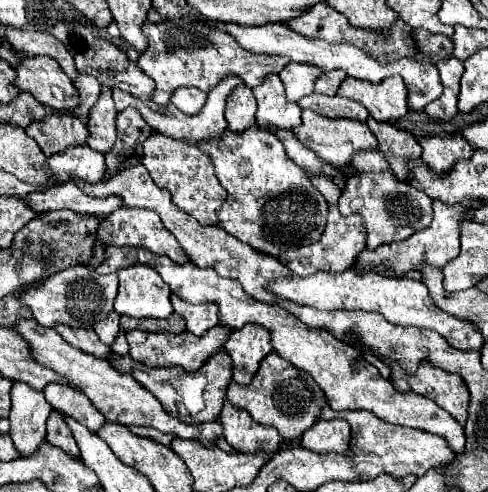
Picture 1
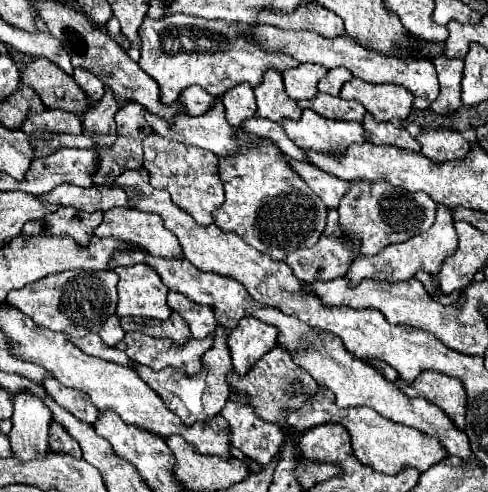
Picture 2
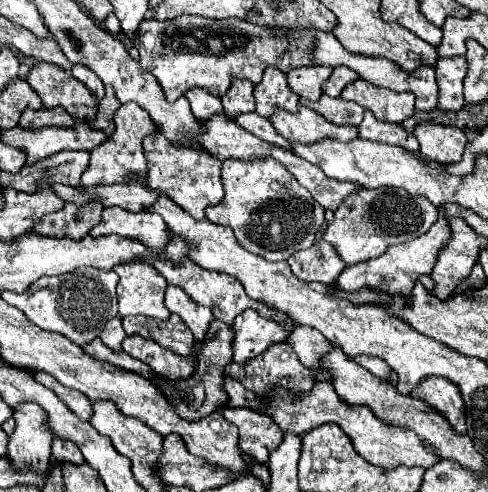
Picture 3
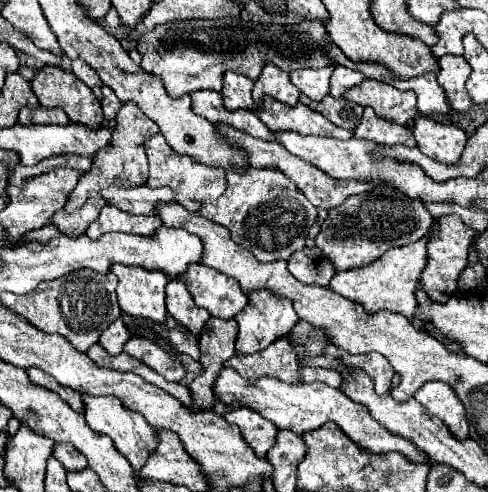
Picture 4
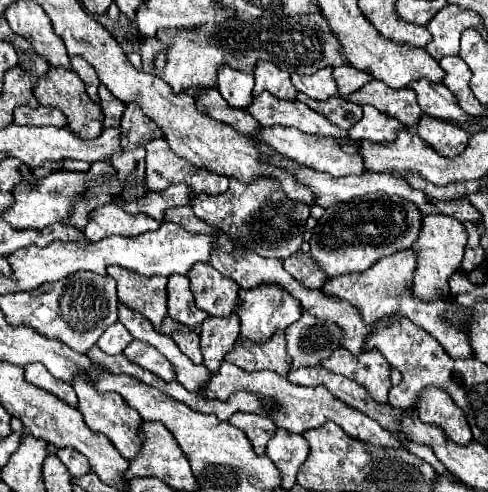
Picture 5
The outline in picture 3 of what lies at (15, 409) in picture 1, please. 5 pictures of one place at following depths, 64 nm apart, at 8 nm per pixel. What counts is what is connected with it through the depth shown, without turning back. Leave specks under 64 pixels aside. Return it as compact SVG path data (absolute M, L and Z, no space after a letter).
M22 402L14 410L16 428L8 442L8 456L14 468L34 468L44 472L50 466L52 432L46 412L34 402Z

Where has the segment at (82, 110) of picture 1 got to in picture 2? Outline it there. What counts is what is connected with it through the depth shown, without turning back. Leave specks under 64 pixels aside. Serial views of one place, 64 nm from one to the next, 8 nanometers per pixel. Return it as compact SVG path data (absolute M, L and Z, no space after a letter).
M76 68L74 70L74 80L80 84L80 88L86 92L86 98L88 98L88 104L96 104L104 92L104 84L88 70L82 70L82 68Z

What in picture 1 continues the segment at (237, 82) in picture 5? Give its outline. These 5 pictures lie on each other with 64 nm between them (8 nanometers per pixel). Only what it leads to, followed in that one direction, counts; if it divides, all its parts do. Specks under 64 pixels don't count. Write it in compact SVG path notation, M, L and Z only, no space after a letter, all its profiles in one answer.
M242 84L232 92L232 96L228 96L228 104L226 104L228 128L236 134L252 128L256 124L254 114L256 114L256 98L252 90L246 84Z

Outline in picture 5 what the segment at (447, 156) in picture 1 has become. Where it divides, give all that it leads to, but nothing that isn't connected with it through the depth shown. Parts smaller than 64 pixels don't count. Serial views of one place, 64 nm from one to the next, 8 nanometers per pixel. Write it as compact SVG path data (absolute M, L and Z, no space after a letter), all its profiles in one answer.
M422 114L420 122L416 126L416 134L432 148L436 148L438 154L446 158L454 158L464 152L468 134L454 124L448 124L444 120L436 120L432 116Z

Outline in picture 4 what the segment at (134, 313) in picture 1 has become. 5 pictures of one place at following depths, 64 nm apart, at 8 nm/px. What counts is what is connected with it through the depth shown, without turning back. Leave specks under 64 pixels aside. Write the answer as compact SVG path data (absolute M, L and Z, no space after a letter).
M116 264L112 266L112 270L116 276L118 276L118 288L116 288L116 294L118 294L118 304L120 304L120 310L128 316L144 316L144 318L150 318L154 322L162 322L166 320L166 294L164 294L164 288L168 284L168 278L164 272L160 270L146 270L142 266L124 266L124 264Z

